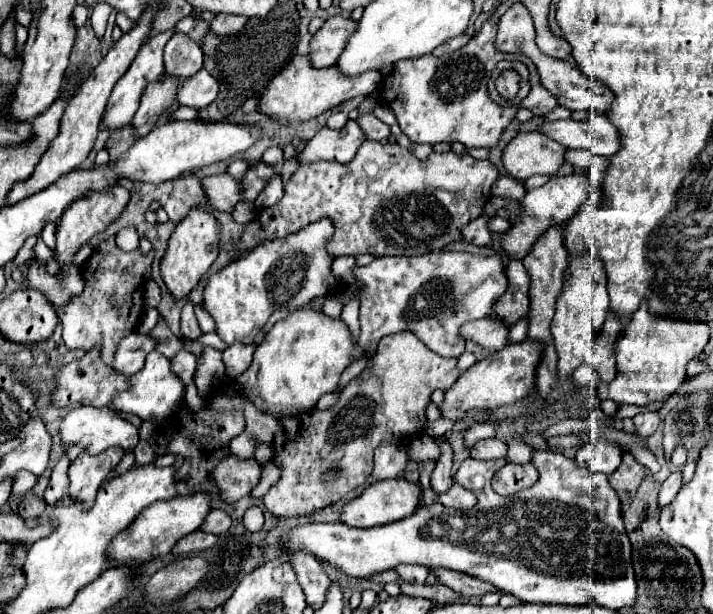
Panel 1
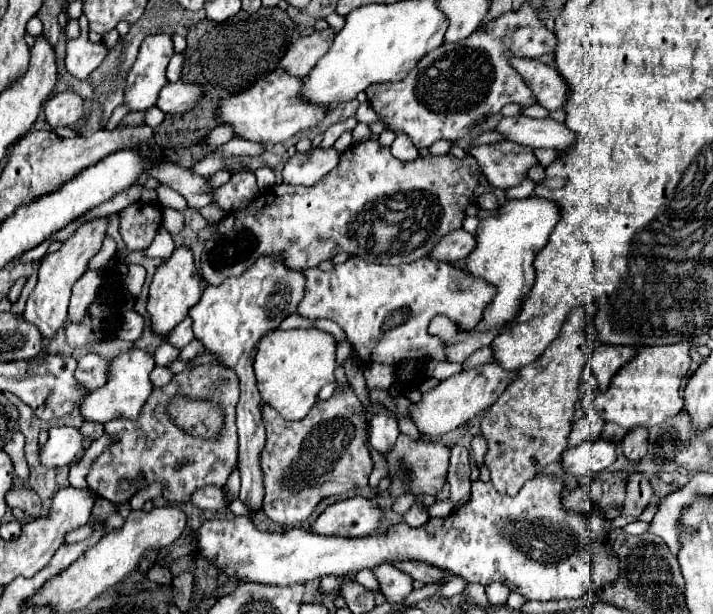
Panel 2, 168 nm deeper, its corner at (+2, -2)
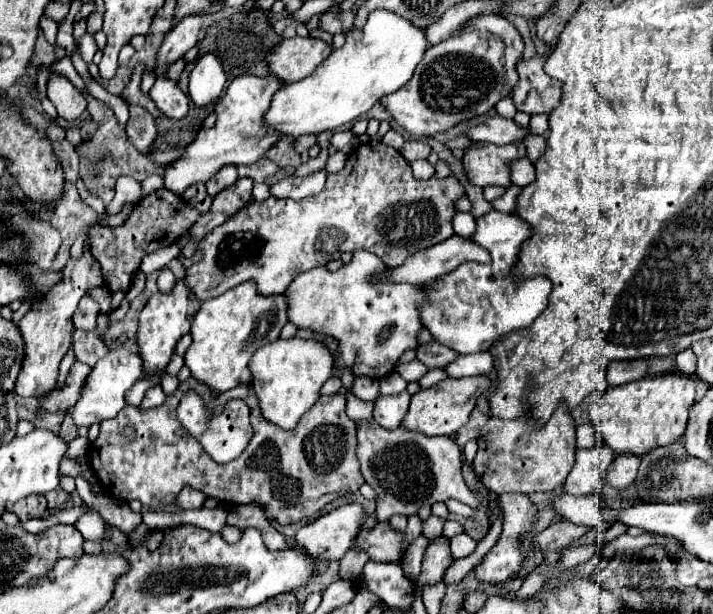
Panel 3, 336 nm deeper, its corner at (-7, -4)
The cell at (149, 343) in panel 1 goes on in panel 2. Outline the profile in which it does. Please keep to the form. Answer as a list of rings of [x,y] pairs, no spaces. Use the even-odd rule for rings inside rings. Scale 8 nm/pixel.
[[[94,353],[80,357],[74,377],[76,377],[78,385],[86,391],[94,391],[94,389],[102,387],[108,377],[108,359],[102,359]]]

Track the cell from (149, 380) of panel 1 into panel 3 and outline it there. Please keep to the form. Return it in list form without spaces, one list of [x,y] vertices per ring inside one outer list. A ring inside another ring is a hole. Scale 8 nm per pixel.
[[[117,347],[113,349],[107,357],[99,359],[97,365],[91,369],[89,381],[83,389],[83,395],[79,399],[79,403],[71,409],[71,417],[77,425],[93,425],[93,423],[101,423],[105,419],[113,419],[127,403],[125,403],[125,393],[145,375],[143,369],[143,359],[139,353],[131,353],[125,347]]]

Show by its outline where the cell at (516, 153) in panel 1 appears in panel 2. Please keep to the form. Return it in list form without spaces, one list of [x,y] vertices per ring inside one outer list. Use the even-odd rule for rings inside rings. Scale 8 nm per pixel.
[[[510,141],[474,147],[470,155],[478,161],[488,183],[498,189],[518,185],[518,181],[526,177],[526,171],[538,163],[530,147],[516,145]]]

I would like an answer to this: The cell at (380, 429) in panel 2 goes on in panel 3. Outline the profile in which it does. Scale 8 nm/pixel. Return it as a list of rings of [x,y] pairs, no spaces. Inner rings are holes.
[[[407,391],[399,393],[399,395],[391,395],[391,397],[383,397],[379,395],[375,399],[375,411],[373,411],[373,419],[387,431],[395,431],[401,427],[401,421],[407,413],[409,407],[409,399],[411,395]]]

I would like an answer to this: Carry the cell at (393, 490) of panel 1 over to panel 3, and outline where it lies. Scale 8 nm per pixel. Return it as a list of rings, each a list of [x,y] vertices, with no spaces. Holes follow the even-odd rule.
[[[359,503],[341,505],[311,525],[305,525],[295,535],[295,545],[321,561],[339,561],[359,535],[365,509]]]

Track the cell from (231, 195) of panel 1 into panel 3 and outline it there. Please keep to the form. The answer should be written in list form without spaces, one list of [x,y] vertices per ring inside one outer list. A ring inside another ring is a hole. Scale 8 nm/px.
[[[129,105],[129,113],[131,113],[131,117],[127,123],[127,137],[141,155],[149,157],[153,141],[157,137],[155,121],[147,113],[147,109],[143,109],[139,105]]]

